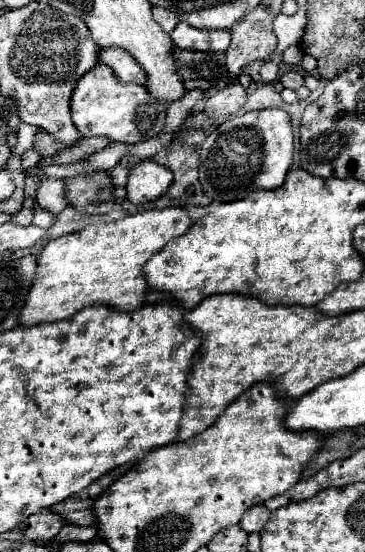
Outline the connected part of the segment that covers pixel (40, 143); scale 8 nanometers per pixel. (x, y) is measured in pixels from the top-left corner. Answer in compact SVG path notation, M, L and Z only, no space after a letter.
M41 130L37 136L35 136L35 142L33 142L33 148L39 152L41 158L53 158L57 152L69 148L57 140L53 140L53 136L49 136L45 130Z

